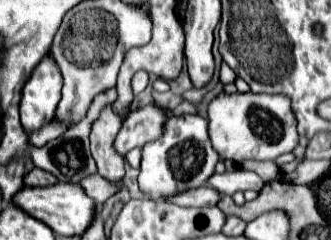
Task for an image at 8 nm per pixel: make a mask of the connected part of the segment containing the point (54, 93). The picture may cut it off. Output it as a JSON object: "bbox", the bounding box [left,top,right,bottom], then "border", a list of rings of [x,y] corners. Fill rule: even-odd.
{"bbox":[21,55,61,131],"border":[[[45,55],[23,87],[21,125],[25,131],[37,129],[55,117],[55,109],[61,99],[61,87],[61,69],[49,55]]]}

